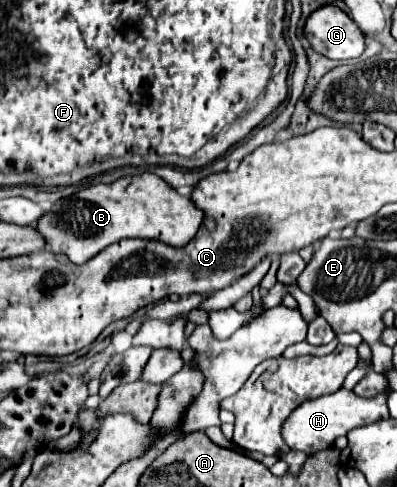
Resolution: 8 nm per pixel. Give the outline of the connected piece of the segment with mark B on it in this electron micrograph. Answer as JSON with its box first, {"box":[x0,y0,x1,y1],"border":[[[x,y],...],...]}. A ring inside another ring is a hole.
{"box":[34,173,202,265],"border":[[[142,173],[120,177],[110,185],[90,185],[68,199],[60,199],[52,211],[42,213],[34,229],[48,241],[46,249],[66,255],[74,265],[84,265],[104,247],[126,239],[160,239],[172,247],[188,243],[202,223],[202,211],[188,197],[178,195],[158,175]]]}

